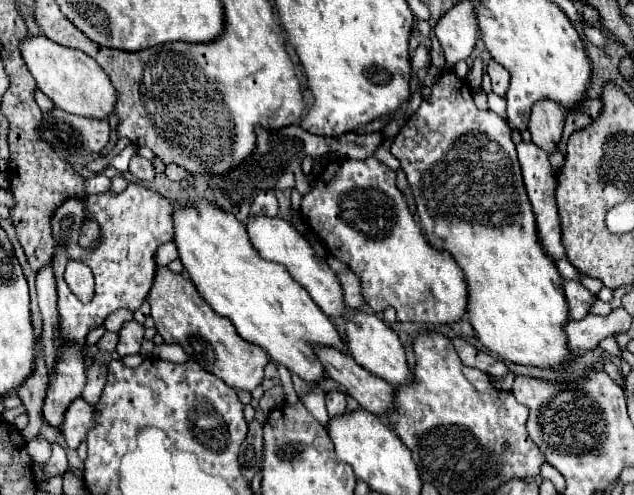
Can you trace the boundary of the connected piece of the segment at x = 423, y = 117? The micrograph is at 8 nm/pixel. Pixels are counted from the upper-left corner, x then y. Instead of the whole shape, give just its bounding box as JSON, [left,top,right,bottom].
[391,70,571,370]

